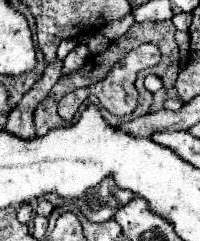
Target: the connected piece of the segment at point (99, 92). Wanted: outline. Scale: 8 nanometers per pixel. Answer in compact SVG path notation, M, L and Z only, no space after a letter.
M143 44L139 48L135 48L131 54L127 54L123 60L119 60L119 64L115 64L111 68L111 72L103 78L103 82L97 82L93 86L87 86L87 88L79 88L75 92L69 92L67 96L63 96L63 100L59 100L59 116L65 118L65 120L73 120L75 114L79 112L79 108L87 102L87 100L95 100L107 108L111 114L115 116L127 116L135 110L137 106L137 98L139 98L139 92L135 88L135 78L137 78L137 72L149 68L149 66L155 66L157 62L161 60L161 54L159 50L155 48L155 44Z

